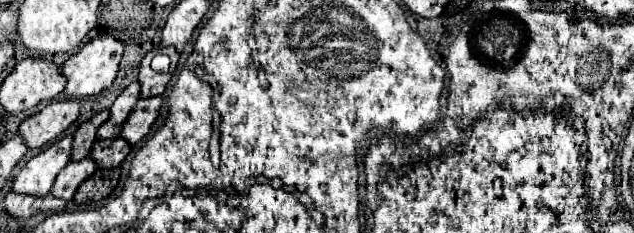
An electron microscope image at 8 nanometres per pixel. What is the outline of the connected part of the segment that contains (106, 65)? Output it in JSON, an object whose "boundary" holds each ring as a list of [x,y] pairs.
{"boundary":[[[104,34],[104,36],[96,36],[94,40],[90,40],[80,52],[72,54],[62,66],[62,74],[68,80],[64,94],[68,94],[68,96],[92,96],[92,94],[106,90],[118,74],[122,54],[124,54],[124,44],[114,36]]]}

